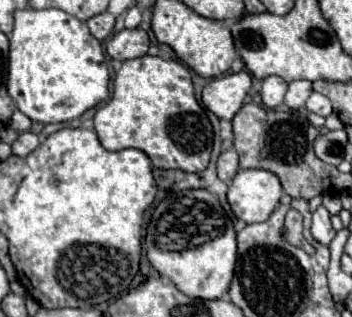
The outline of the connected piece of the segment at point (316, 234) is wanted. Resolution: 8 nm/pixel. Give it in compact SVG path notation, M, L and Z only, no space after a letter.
M320 205L314 213L312 213L312 237L324 245L328 245L332 241L332 237L336 235L334 227L330 225L330 213L326 211L324 205Z

